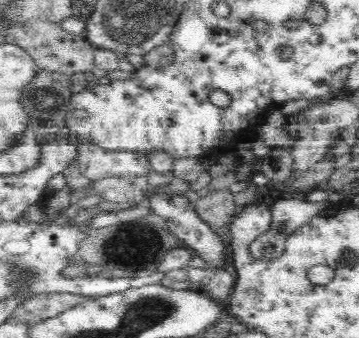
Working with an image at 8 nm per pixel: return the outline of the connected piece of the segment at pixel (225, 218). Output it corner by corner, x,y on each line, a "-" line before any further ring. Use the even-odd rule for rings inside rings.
230,188
213,191
193,203
196,214
215,229
232,223
242,209
235,203
235,195

